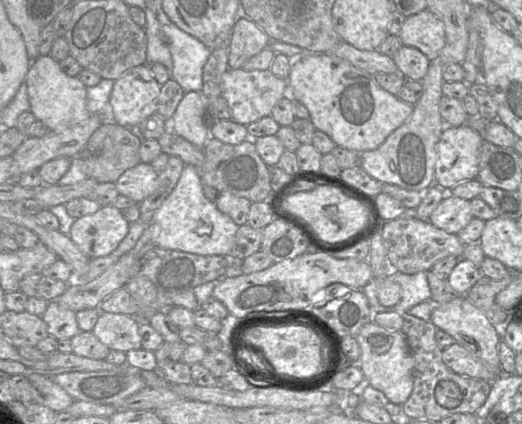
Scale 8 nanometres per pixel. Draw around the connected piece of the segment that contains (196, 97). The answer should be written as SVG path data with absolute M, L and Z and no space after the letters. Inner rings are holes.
M201 91L184 94L171 119L170 129L198 148L204 149L210 138L210 129Z

